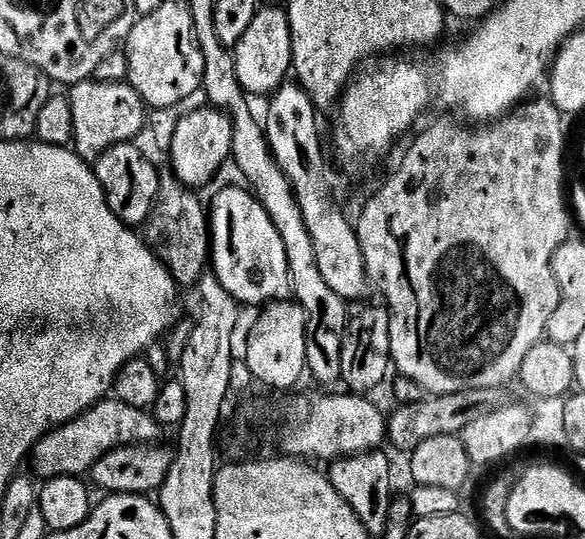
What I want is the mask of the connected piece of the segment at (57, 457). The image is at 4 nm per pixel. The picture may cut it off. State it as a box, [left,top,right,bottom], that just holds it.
[31,399,163,479]

